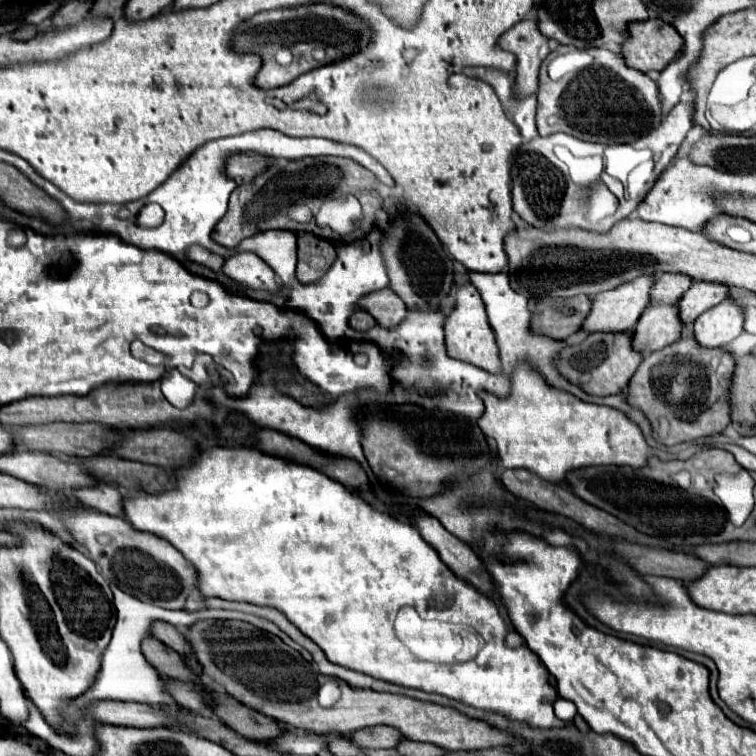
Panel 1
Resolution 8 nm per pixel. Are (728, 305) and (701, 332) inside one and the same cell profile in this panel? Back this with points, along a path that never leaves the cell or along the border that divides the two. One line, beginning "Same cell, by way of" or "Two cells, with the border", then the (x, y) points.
Same cell, by way of (713, 320)

